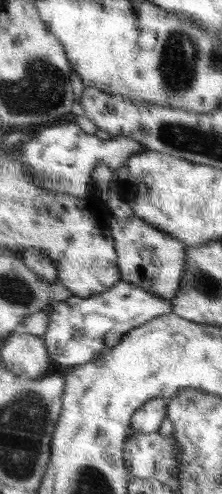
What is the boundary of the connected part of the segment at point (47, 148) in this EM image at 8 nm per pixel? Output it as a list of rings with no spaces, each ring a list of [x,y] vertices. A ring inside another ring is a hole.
[[[54,122],[53,124],[42,125],[42,130],[34,134],[31,140],[20,146],[20,154],[18,159],[22,163],[30,167],[30,175],[32,175],[32,183],[40,185],[48,191],[54,191],[54,193],[68,193],[68,195],[76,197],[88,196],[88,184],[92,178],[92,171],[94,167],[100,163],[100,161],[106,161],[106,165],[110,167],[115,173],[118,169],[124,165],[124,161],[128,157],[134,154],[140,154],[145,151],[144,144],[140,144],[138,140],[134,138],[128,138],[128,136],[113,136],[111,135],[110,140],[102,140],[96,135],[86,134],[77,122],[65,122],[59,123]]]

